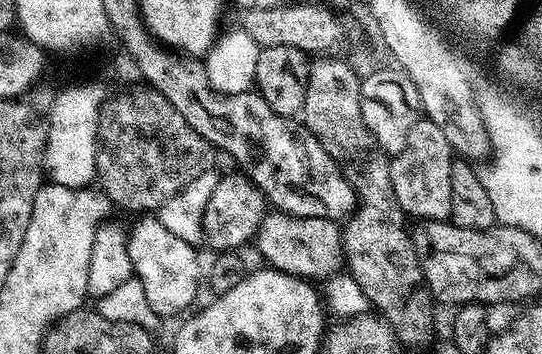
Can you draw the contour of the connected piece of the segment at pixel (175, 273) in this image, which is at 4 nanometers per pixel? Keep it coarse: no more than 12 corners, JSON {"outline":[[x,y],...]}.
{"outline":[[156,216],[129,227],[133,277],[160,316],[189,311],[199,251]]}

